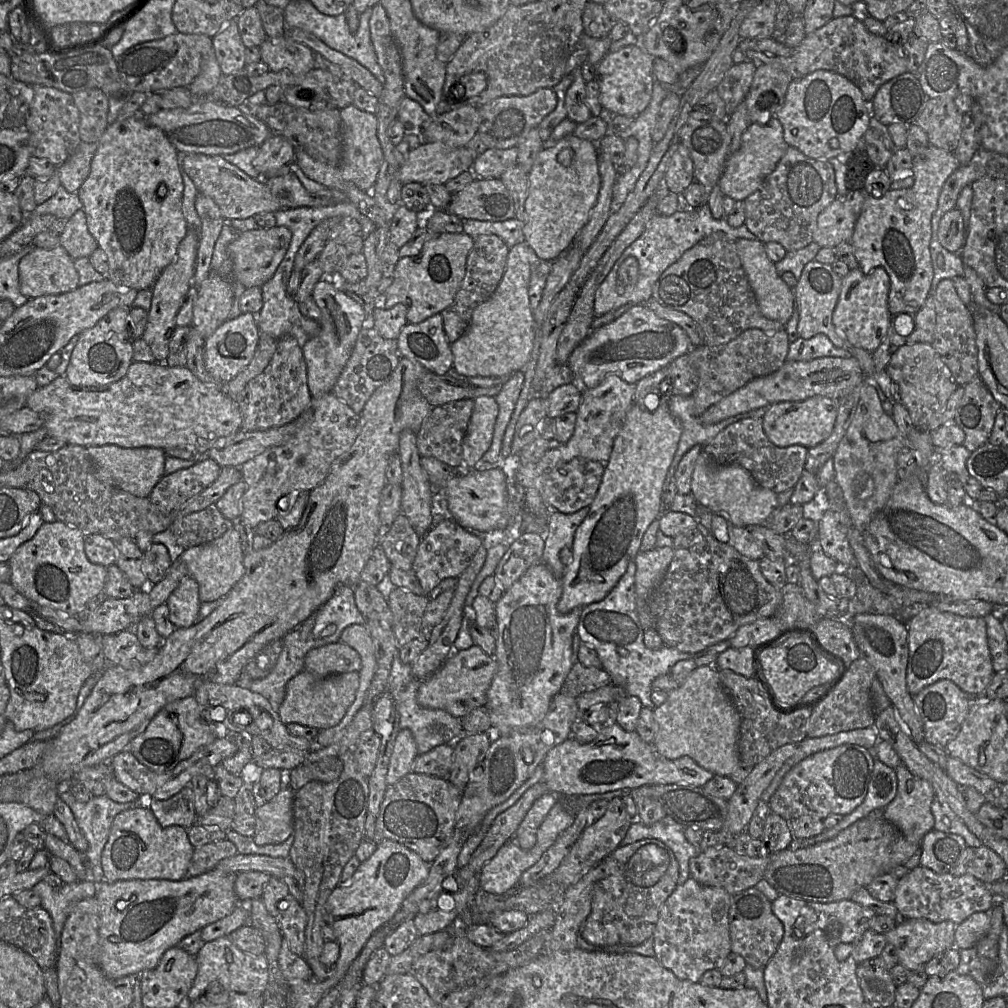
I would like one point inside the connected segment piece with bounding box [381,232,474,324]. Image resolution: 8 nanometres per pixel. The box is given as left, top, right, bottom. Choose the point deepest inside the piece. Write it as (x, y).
(427, 283)

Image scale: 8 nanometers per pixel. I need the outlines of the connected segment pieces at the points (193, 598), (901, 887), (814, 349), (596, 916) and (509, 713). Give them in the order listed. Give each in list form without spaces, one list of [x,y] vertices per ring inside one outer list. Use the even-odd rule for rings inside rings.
[[[186,575],[169,595],[165,604],[169,608],[169,620],[176,628],[188,628],[196,623],[199,608],[199,587]]]
[[[919,865],[898,879],[893,903],[901,919],[927,919],[936,923],[952,921],[958,925],[973,913],[991,910],[996,897],[985,883],[970,874],[938,874]]]
[[[824,334],[805,339],[797,338],[789,345],[788,361],[810,361],[822,357],[851,357],[849,349],[836,347]]]
[[[642,839],[628,845],[618,846],[601,862],[603,877],[594,884],[591,912],[583,924],[582,937],[598,947],[643,943],[652,937],[660,909],[677,886],[679,865],[674,853],[657,839]]]
[[[540,562],[531,566],[509,589],[505,590],[502,597],[495,603],[495,613],[497,622],[497,637],[496,637],[496,650],[495,659],[497,661],[497,672],[491,682],[490,688],[487,691],[486,707],[489,712],[491,722],[491,734],[504,735],[512,732],[514,729],[528,726],[535,726],[546,715],[550,703],[554,696],[558,694],[562,685],[569,674],[574,661],[572,655],[572,640],[576,632],[579,616],[583,607],[576,607],[566,614],[561,614],[557,610],[557,603],[562,595],[562,578],[556,577],[551,570],[543,563]]]

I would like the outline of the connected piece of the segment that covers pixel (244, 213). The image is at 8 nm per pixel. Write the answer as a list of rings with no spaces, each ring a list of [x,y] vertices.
[[[182,154],[182,165],[198,192],[213,199],[226,221],[246,219],[264,212],[275,213],[282,208],[262,178],[251,178],[221,155]]]

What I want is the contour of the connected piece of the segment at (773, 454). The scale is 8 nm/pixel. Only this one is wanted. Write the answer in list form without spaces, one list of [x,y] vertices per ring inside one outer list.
[[[744,418],[730,424],[704,445],[704,451],[717,464],[742,466],[761,487],[777,494],[794,488],[804,471],[808,454],[808,448],[802,445],[788,447],[774,445],[764,432],[762,418]]]

